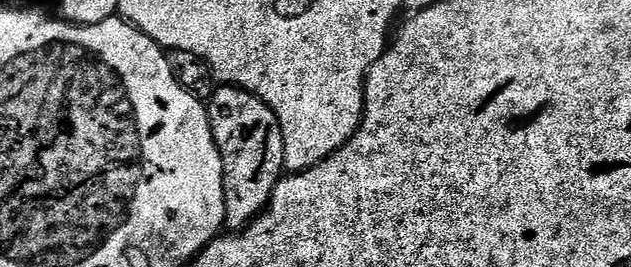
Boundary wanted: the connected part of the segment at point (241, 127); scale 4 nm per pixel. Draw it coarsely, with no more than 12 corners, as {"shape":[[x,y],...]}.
{"shape":[[220,84],[206,106],[225,225],[245,229],[285,176],[269,103]]}

